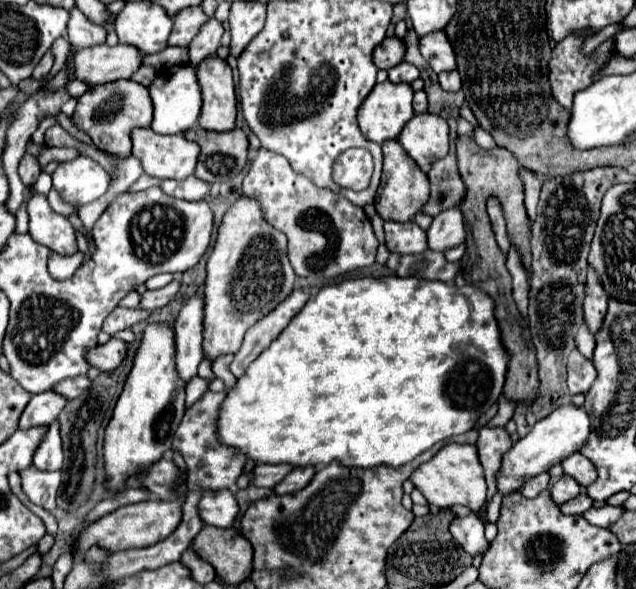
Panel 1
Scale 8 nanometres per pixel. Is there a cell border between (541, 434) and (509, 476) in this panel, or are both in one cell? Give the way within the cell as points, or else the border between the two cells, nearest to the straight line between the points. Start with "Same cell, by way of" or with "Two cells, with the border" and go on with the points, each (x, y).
Same cell, by way of (519, 456)

